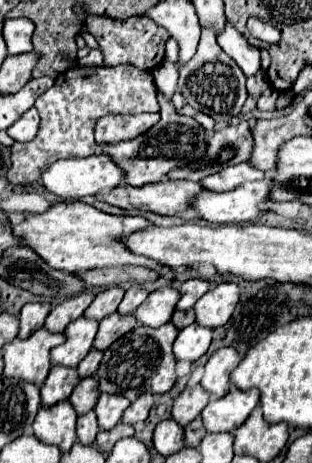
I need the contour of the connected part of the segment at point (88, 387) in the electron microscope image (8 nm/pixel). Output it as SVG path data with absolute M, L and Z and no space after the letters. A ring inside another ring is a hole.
M89 376L89 378L81 378L81 382L75 386L69 400L71 400L75 412L79 416L83 416L95 408L97 398L99 398L99 380L95 376Z

